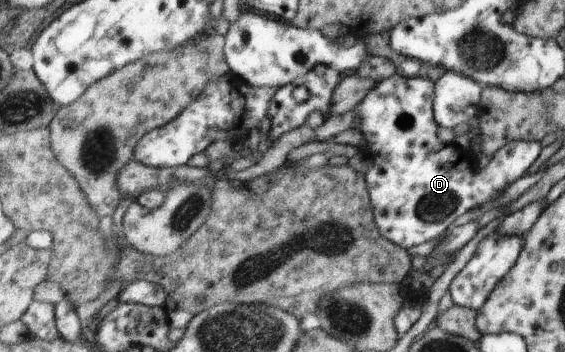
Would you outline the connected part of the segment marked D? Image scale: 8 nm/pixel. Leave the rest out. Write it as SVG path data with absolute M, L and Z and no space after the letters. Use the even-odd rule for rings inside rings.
M396 72L379 82L379 85L355 109L361 126L359 131L368 141L366 148L358 148L360 151L358 158L369 166L369 174L365 179L374 205L375 221L386 238L405 249L414 249L444 235L468 210L492 200L496 192L503 191L512 182L522 178L532 168L540 152L538 141L520 140L504 146L491 158L488 168L480 172L474 172L472 166L468 168L466 160L462 160L460 164L450 164L448 160L442 162L440 153L443 143L437 133L439 124L434 110L436 85L437 82L430 78L404 77Z

